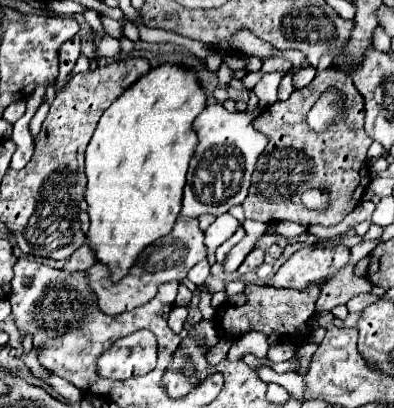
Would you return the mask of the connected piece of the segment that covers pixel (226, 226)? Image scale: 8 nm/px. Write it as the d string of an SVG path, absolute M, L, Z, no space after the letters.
M230 214L218 216L218 218L208 226L208 230L204 232L204 234L206 234L206 240L204 240L204 242L206 242L206 246L208 246L207 259L210 265L216 262L216 248L218 248L222 242L226 242L226 240L238 230L238 226L240 226L240 222L234 220L234 216L230 216Z

